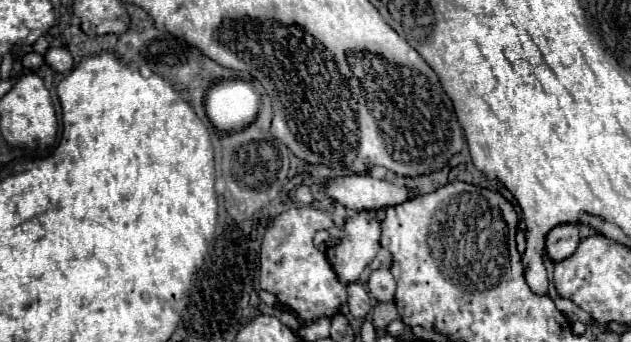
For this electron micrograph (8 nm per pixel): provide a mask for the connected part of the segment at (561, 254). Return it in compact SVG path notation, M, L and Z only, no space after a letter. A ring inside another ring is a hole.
M557 225L549 231L545 253L553 263L567 259L579 245L579 227L577 225Z

